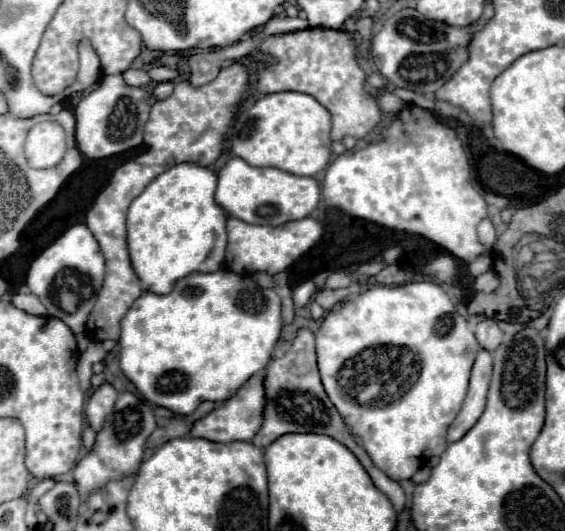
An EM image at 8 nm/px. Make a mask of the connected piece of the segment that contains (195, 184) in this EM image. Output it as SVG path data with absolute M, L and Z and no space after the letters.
M177 164L159 174L129 206L127 248L131 266L153 294L169 294L179 278L223 268L227 214L215 202L217 176L199 164Z

